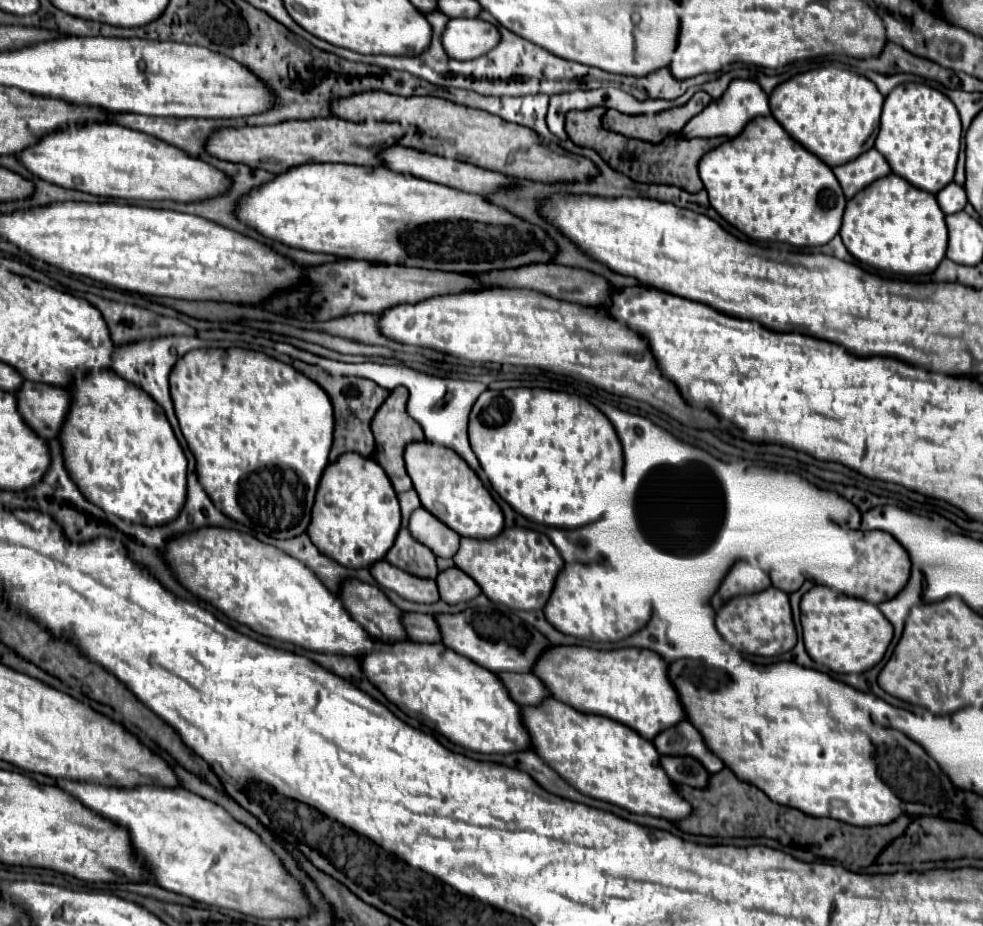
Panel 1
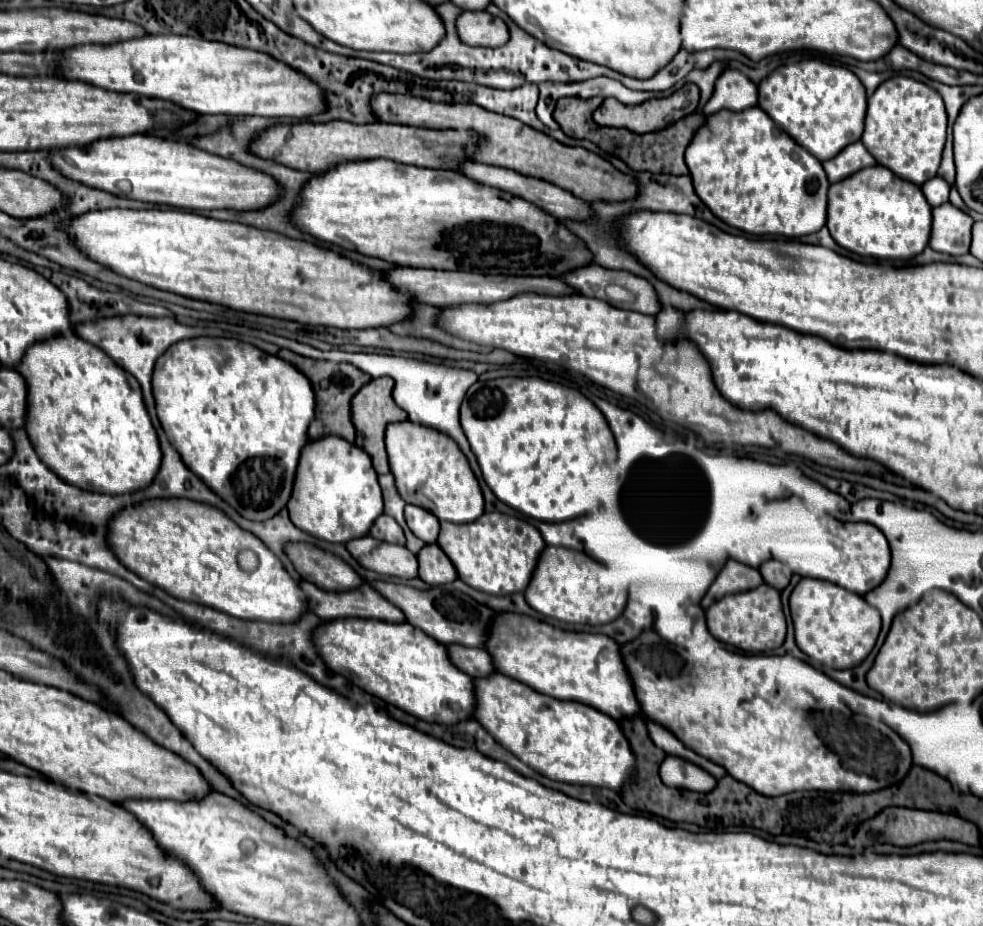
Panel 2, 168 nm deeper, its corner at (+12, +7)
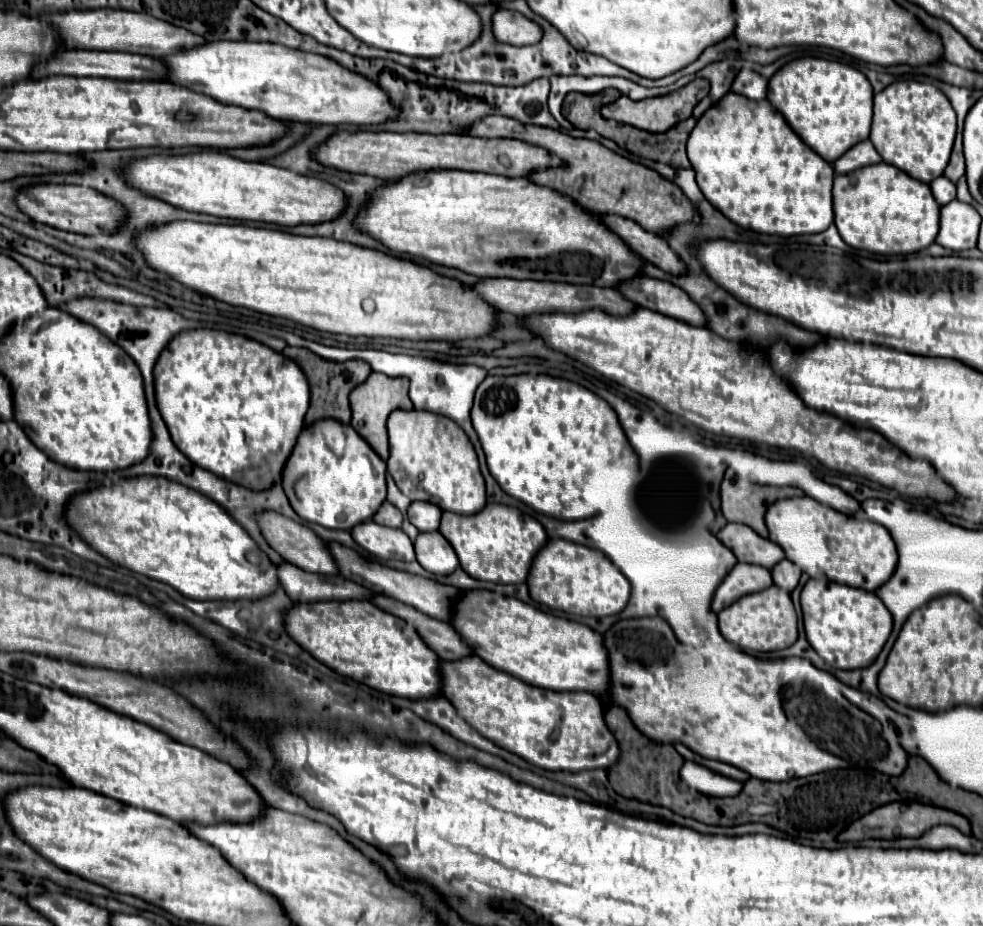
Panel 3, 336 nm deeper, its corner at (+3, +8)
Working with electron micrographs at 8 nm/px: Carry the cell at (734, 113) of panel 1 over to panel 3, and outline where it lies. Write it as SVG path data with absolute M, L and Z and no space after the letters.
M742 69L736 75L730 91L744 95L752 101L758 101L758 99L766 99L766 87L768 87L768 79L764 79L760 73L752 69Z

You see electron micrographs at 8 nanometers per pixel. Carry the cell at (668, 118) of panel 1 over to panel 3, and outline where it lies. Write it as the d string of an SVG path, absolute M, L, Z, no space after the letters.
M694 79L686 87L682 87L680 91L674 91L674 93L664 95L664 97L632 101L632 99L622 95L614 103L604 105L600 113L602 113L604 119L614 119L618 123L628 123L632 127L638 127L638 129L644 129L644 131L650 131L650 133L664 133L670 127L674 127L676 123L688 119L692 115L692 109L708 95L708 91L710 91L710 83L706 79Z

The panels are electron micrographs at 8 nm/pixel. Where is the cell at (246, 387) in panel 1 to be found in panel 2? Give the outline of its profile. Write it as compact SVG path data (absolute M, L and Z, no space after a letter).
M189 338L189 340L181 340L177 344L173 344L173 348L169 348L169 352L161 354L161 360L157 360L155 364L155 372L153 372L153 398L155 398L155 410L157 410L157 418L161 422L163 432L167 434L169 442L175 446L175 450L181 454L181 460L185 460L187 468L191 472L195 472L197 476L201 476L201 480L205 480L205 484L209 484L209 488L213 492L217 492L229 506L233 506L243 518L249 520L267 520L273 518L289 500L291 496L291 488L293 488L293 478L295 478L295 470L297 470L297 460L301 454L301 448L307 444L307 428L313 420L313 410L315 410L315 396L311 390L309 380L297 372L297 368L293 368L289 362L271 356L251 344L239 344L239 346L223 346L225 340L221 338Z

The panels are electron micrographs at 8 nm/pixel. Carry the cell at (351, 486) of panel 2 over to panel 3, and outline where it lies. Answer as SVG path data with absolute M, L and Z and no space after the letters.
M322 419L302 429L302 437L298 437L286 463L282 487L304 521L350 531L370 521L386 501L386 463L352 427L334 419Z

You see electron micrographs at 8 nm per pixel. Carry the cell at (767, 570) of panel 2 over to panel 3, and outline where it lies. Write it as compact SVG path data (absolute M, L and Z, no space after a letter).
M788 559L780 561L780 563L772 569L774 585L778 585L778 587L782 587L782 589L786 589L786 591L792 591L792 589L798 585L800 575L802 575L802 571L800 571L794 563L790 563Z

